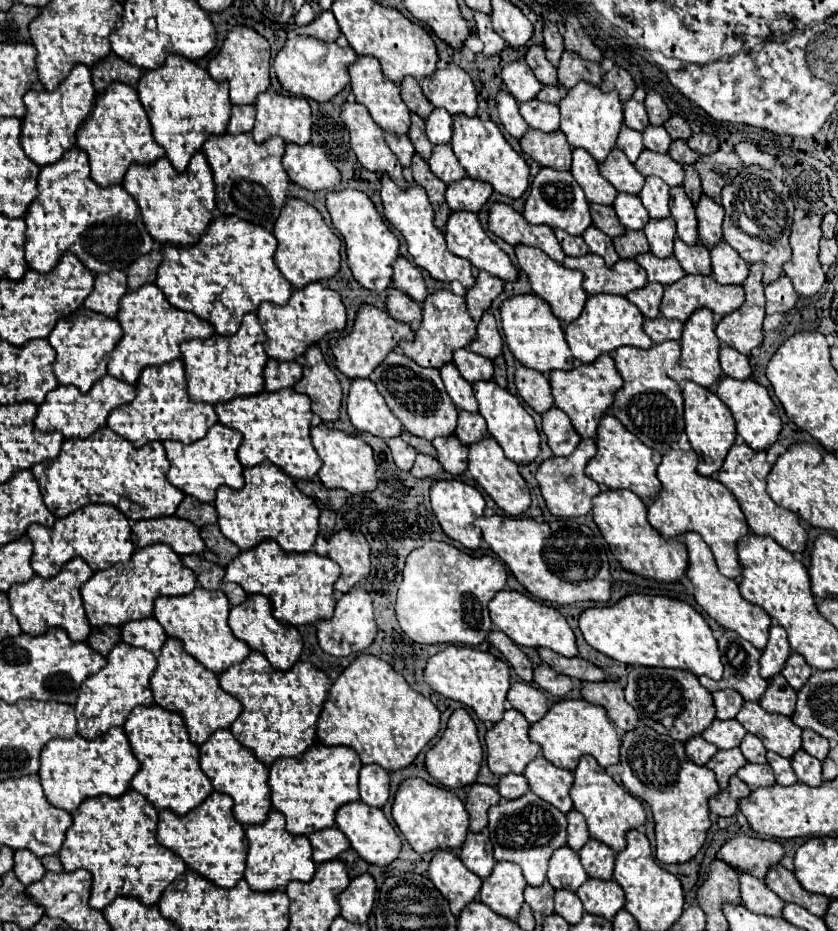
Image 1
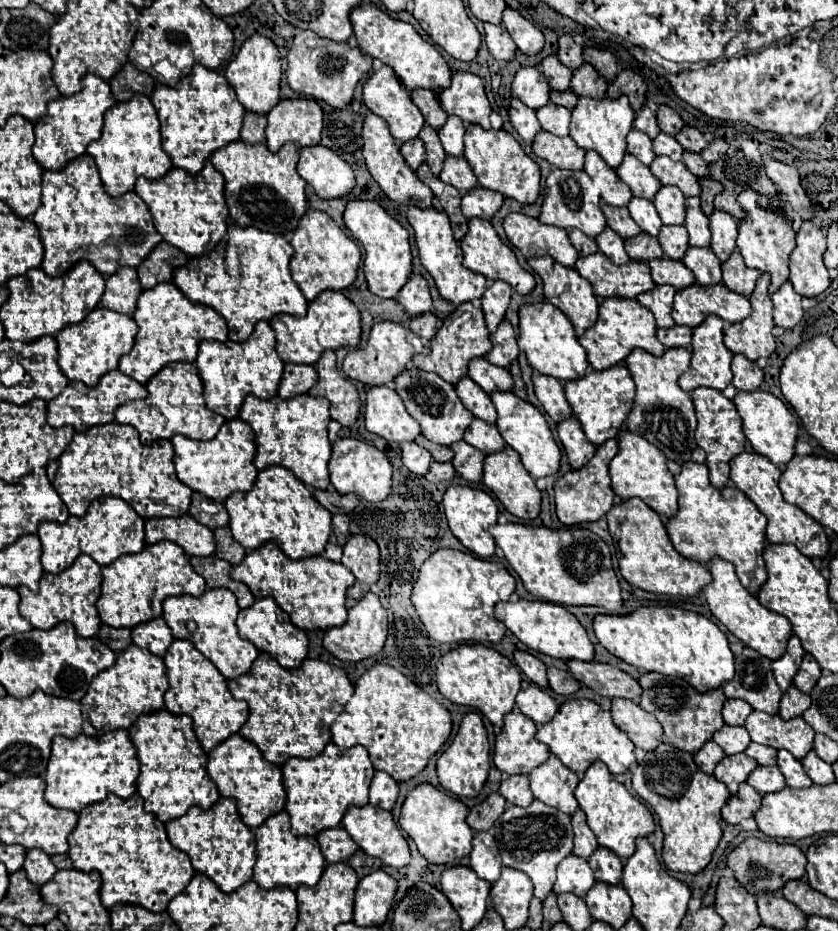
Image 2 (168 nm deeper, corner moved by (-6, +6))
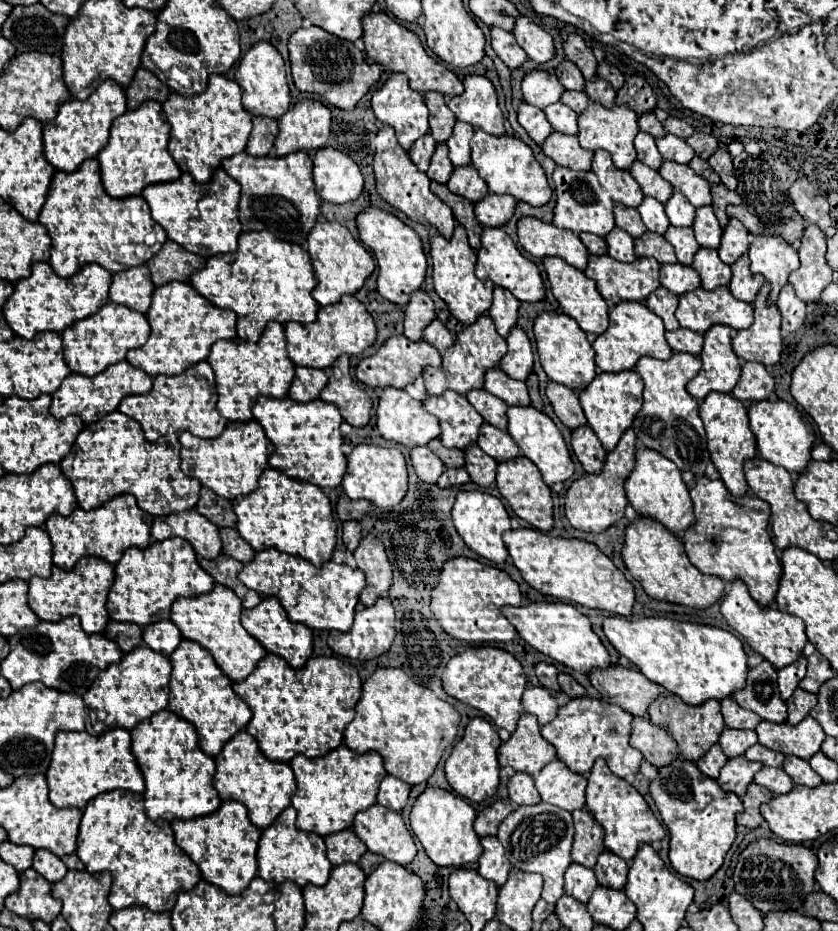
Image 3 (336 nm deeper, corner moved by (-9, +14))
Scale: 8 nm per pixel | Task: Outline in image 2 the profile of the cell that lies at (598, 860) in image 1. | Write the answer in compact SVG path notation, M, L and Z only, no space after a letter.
M598 848L588 860L594 878L606 884L618 884L622 880L622 860L608 848Z

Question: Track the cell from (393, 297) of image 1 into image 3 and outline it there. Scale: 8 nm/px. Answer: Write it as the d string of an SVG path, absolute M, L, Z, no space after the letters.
M435 318L425 330L423 330L423 338L433 344L441 354L453 344L453 334L443 326L443 322L439 318Z

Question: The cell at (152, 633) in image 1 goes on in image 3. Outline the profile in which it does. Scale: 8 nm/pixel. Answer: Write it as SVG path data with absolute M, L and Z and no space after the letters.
M161 620L161 622L153 622L149 626L143 626L143 642L163 654L163 656L171 656L171 652L179 646L181 642L181 632L177 630L177 626L171 620Z

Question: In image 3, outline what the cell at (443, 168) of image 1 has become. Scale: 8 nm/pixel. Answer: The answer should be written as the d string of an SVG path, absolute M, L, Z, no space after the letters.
M455 166L449 182L449 190L455 190L455 194L461 194L469 200L481 200L487 194L485 182L481 182L481 176L473 166Z

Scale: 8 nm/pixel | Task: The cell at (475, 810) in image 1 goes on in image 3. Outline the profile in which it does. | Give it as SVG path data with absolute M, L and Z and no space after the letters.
M507 798L503 800L495 800L493 804L489 804L487 808L483 808L479 814L477 814L477 820L475 820L475 832L479 836L489 836L489 834L495 834L497 832L497 826L499 822L511 812L511 802Z

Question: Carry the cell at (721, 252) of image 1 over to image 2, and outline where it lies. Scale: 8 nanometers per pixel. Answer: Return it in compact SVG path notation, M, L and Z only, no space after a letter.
M734 252L722 264L722 280L724 280L724 286L730 288L730 290L734 290L736 294L746 296L746 298L752 294L758 276L760 276L758 270L750 270L750 268L744 266L742 256L738 252Z

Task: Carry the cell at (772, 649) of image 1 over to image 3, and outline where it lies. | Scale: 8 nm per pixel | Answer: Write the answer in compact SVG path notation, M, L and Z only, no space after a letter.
M801 654L799 660L779 670L779 692L783 700L787 700L793 694L793 690L799 686L799 680L805 676L805 666L807 666L807 658Z

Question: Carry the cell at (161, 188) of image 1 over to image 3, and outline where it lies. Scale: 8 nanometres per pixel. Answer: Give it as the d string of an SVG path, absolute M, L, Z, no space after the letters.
M215 168L211 174L211 180L205 184L195 182L187 172L183 172L173 182L159 182L149 184L141 192L151 208L151 216L157 224L163 226L169 240L177 242L185 250L199 254L203 258L235 252L237 250L237 236L241 234L241 222L237 218L237 202L239 202L241 188L231 178L229 188L229 176L223 168Z

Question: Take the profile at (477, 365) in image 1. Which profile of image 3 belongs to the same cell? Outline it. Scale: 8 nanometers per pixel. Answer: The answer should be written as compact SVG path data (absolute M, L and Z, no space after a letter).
M493 368L493 370L485 372L485 390L495 394L497 398L505 400L509 406L531 404L525 382L511 378L509 374L501 372L499 368Z

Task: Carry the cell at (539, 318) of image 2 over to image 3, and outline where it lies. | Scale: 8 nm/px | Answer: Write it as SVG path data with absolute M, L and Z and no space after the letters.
M541 312L533 322L533 332L537 340L537 354L541 360L543 370L547 372L549 380L565 384L573 390L583 390L589 386L589 382L597 376L595 372L595 352L585 336L585 332L579 328L573 318L561 312Z

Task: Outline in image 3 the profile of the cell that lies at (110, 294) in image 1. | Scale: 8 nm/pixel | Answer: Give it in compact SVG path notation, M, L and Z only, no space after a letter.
M133 266L123 270L121 274L113 274L113 282L109 288L109 298L115 304L129 306L141 314L149 310L151 304L151 292L153 284L149 278L149 268L143 266Z

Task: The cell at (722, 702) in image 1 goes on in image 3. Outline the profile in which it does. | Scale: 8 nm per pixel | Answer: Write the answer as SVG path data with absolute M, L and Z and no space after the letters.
M723 698L721 700L721 712L723 712L723 718L725 718L725 724L729 728L749 728L749 730L755 730L757 722L761 720L757 714L753 714L751 710L745 710L741 708L737 702L733 702L733 698Z

